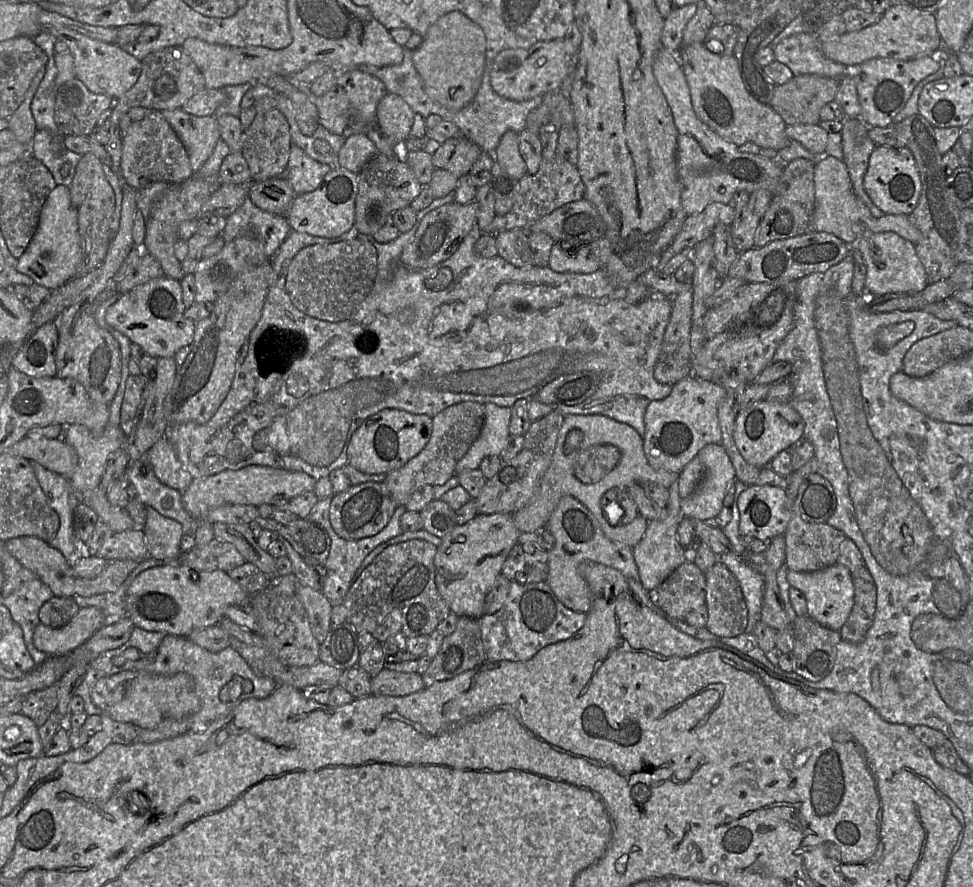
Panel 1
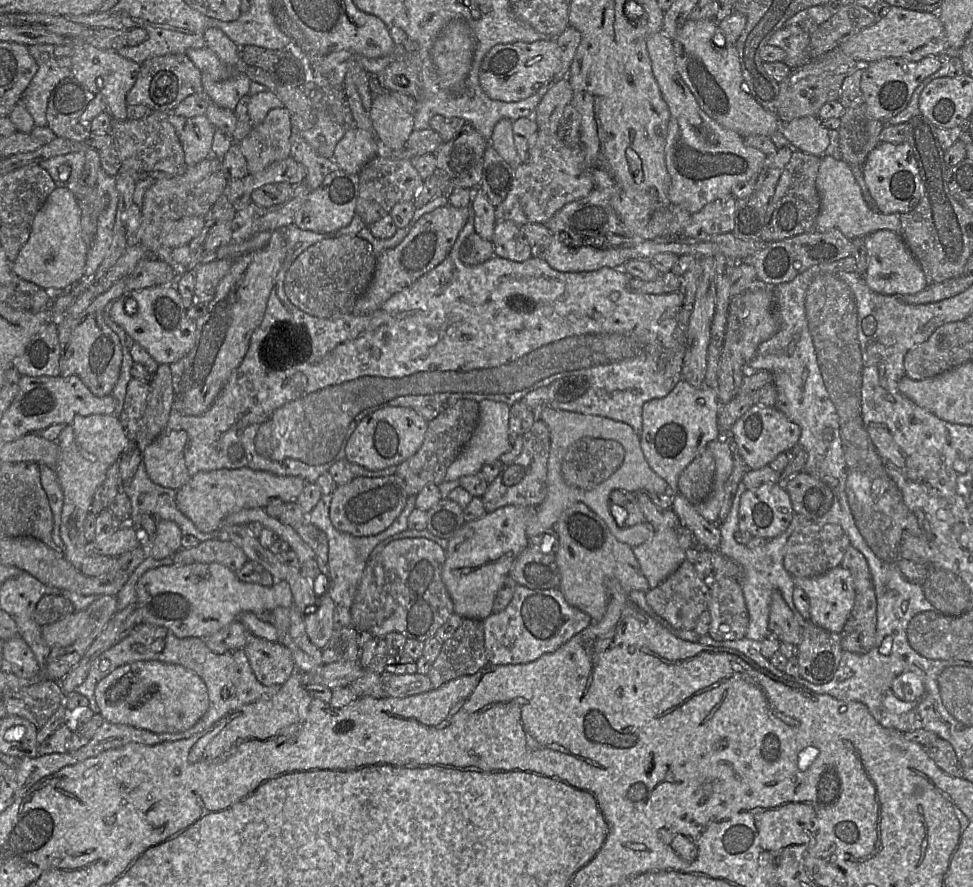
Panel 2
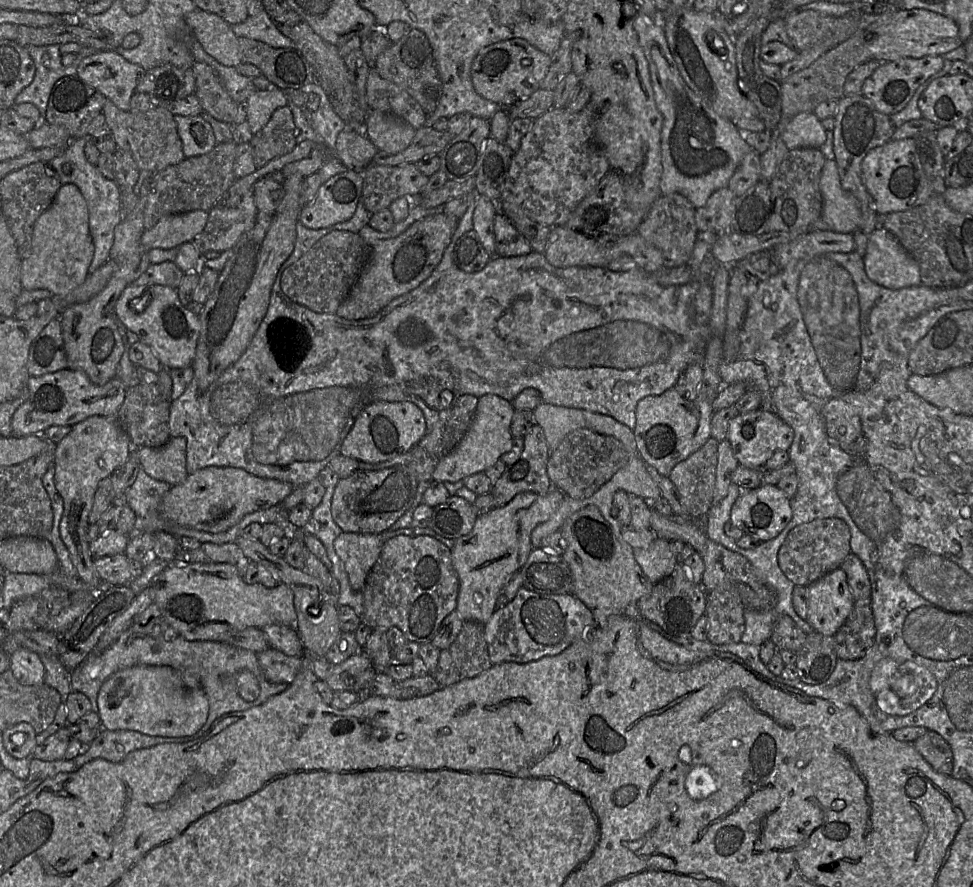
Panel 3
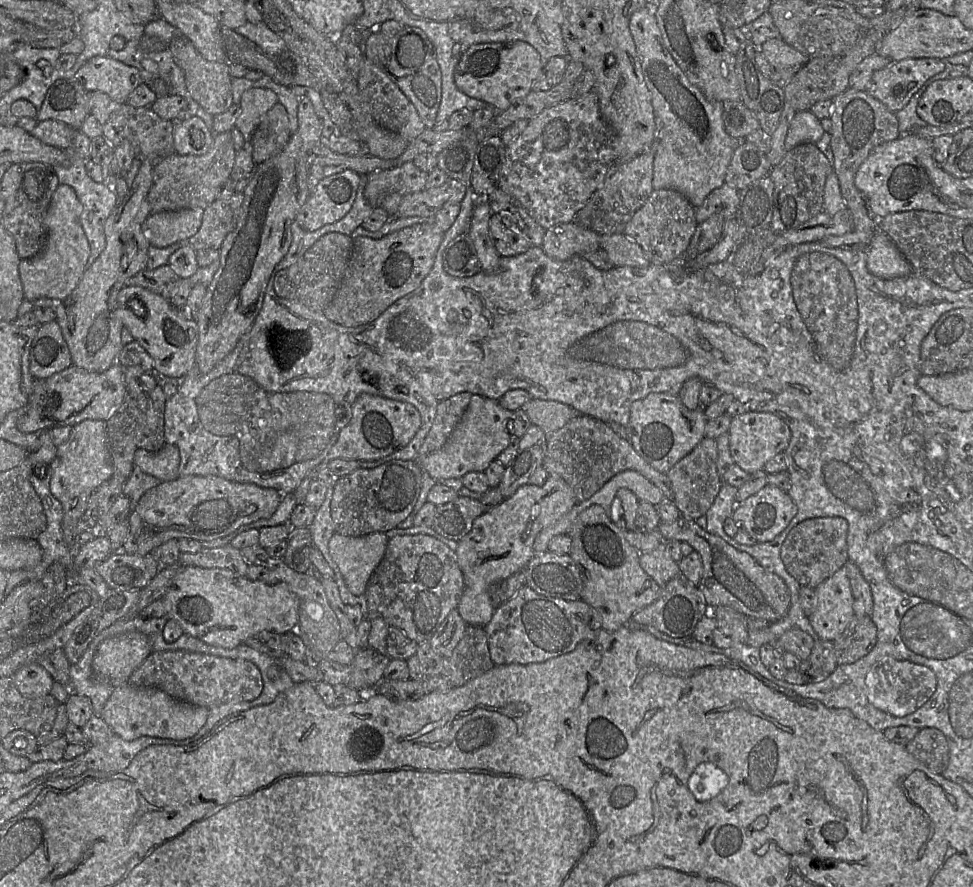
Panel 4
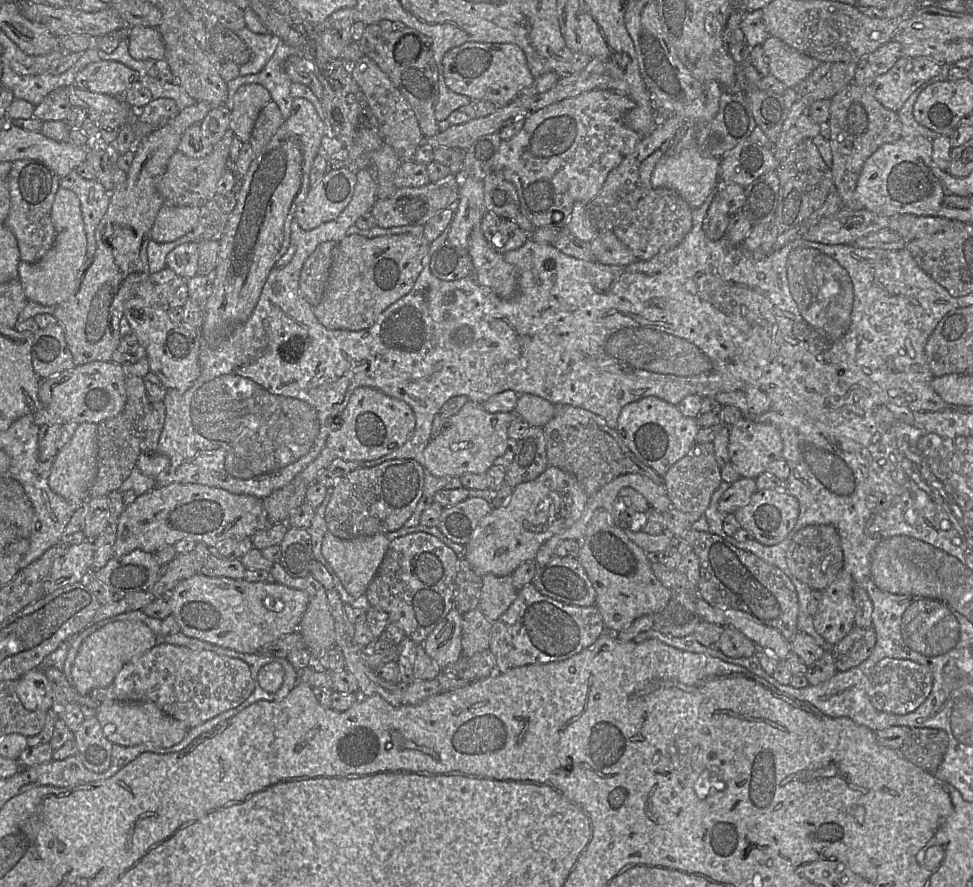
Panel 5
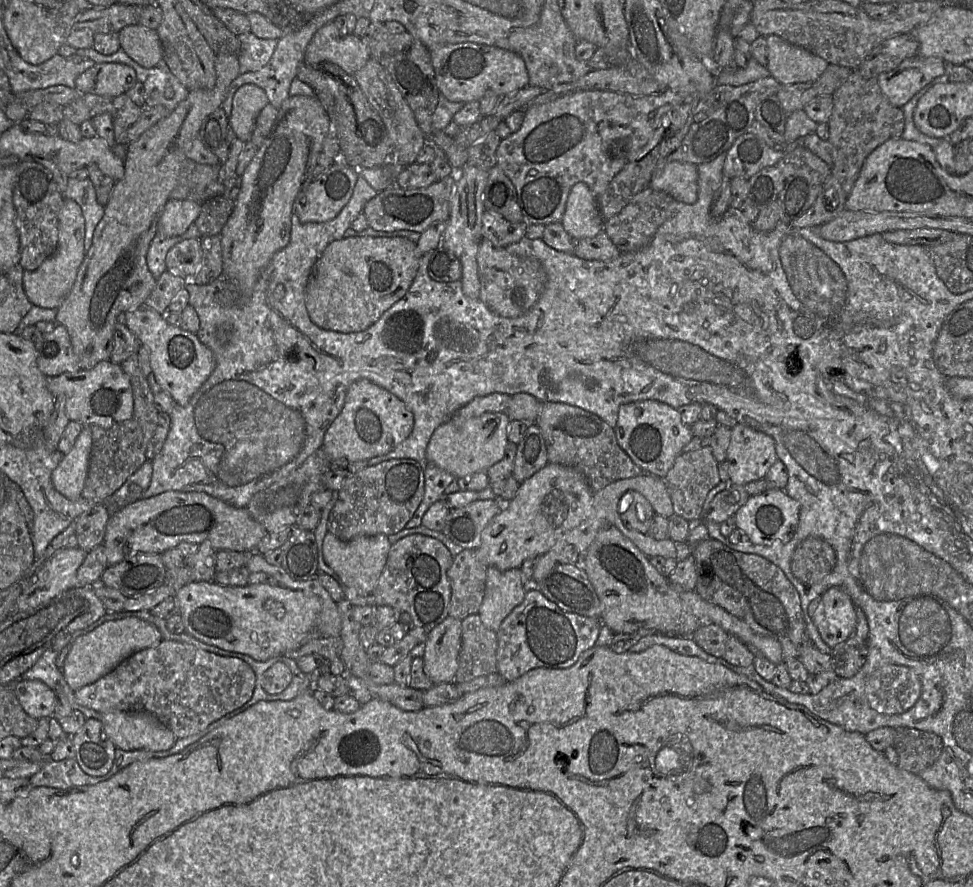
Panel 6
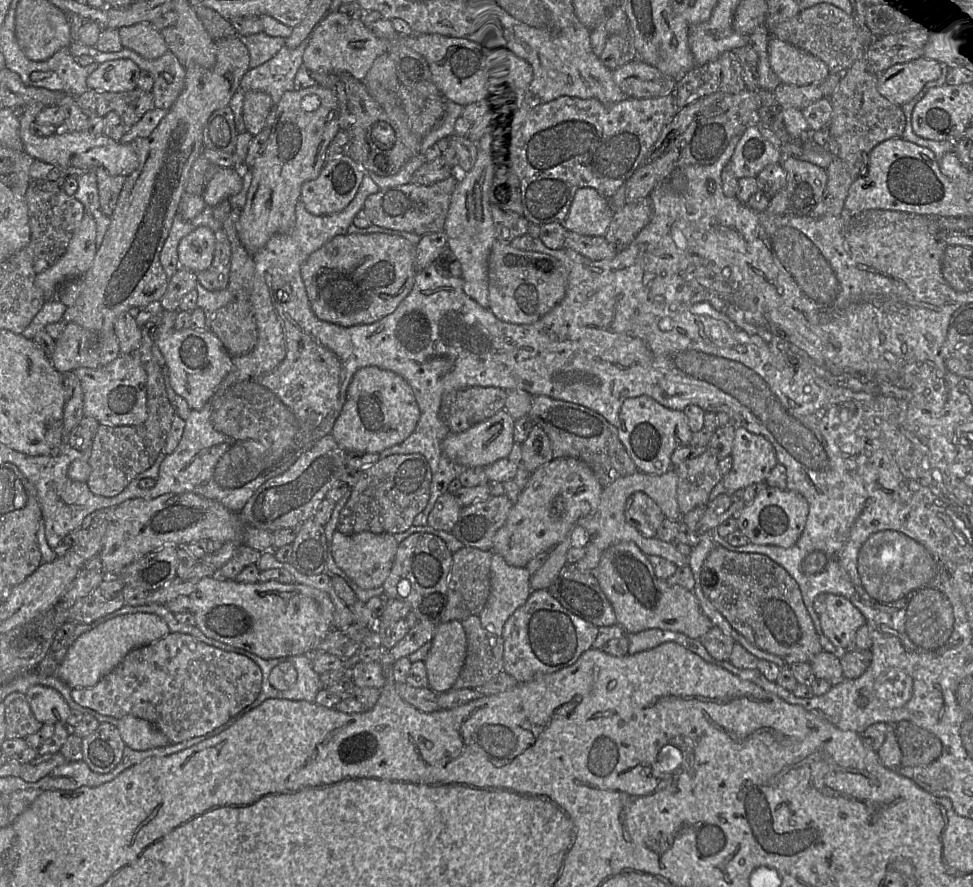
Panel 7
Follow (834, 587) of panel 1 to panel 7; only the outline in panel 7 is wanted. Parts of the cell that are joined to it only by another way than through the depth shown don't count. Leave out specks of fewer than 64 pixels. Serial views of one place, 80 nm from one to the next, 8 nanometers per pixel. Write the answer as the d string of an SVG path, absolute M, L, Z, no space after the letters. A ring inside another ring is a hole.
M827 593L825 609L818 615L823 634L838 652L851 649L859 628L866 623L862 613L845 597Z

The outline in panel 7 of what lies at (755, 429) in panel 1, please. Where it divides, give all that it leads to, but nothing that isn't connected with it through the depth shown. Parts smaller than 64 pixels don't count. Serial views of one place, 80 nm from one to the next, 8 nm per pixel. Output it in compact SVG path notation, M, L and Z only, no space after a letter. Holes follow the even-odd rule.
M742 426L735 427L731 470L722 478L726 492L759 482L765 482L778 463L775 449L762 435L752 433Z

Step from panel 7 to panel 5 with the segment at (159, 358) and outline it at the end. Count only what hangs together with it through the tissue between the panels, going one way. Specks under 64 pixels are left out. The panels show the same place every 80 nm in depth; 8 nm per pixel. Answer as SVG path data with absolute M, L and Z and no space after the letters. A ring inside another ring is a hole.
M125 362L122 368L125 373L126 403L123 410L116 416L101 421L97 424L97 476L89 491L89 497L108 496L111 492L118 490L122 483L129 477L136 466L139 455L143 452L147 455L157 453L158 443L163 431L166 419L166 407L164 401L151 402L144 384L145 377L139 377L128 369L129 362Z

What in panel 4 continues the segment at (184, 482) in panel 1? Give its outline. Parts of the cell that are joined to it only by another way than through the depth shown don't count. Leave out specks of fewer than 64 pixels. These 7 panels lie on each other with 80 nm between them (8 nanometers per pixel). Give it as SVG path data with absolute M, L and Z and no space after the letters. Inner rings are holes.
M165 444L158 452L137 449L134 465L161 482L174 481L179 475L180 454L175 445Z

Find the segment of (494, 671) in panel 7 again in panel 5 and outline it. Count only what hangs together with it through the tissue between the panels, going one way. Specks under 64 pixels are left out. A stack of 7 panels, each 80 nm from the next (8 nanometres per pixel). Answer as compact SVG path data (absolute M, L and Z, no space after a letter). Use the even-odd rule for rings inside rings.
M476 608L462 615L462 655L471 657L489 649L491 622Z

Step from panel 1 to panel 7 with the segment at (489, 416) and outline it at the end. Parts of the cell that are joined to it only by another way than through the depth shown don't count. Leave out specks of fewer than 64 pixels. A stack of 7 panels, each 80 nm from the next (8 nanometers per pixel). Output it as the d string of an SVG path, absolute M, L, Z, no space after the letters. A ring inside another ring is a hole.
M501 409L490 418L471 426L463 432L449 432L442 442L443 454L467 468L486 467L510 453L514 444L514 425L515 419L505 409Z

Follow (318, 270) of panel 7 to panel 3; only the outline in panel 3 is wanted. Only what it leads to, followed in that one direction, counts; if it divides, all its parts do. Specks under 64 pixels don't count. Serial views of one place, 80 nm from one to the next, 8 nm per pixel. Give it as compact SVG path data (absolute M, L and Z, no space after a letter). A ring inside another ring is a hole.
M434 214L416 221L397 237L374 242L366 264L336 315L347 320L371 318L393 299L417 288L440 263L458 222L454 216Z

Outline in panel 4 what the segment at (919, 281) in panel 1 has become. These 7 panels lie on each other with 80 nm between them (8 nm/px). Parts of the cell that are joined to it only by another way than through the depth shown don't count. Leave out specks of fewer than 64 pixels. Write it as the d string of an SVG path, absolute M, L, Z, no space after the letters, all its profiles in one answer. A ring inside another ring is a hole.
M880 230L873 233L867 247L867 268L882 279L904 277L914 272L895 243Z

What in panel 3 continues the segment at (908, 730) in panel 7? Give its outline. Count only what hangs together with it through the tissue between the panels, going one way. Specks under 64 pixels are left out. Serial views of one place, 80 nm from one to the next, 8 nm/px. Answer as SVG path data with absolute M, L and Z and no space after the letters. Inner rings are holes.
M933 730L927 731L916 739L914 747L939 773L951 775L953 770L953 752L947 741Z

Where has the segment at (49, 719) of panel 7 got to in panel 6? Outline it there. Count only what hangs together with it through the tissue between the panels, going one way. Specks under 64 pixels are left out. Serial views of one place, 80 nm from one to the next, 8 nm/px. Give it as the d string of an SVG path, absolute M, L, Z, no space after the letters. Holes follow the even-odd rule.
M18 679L14 691L24 708L33 718L53 717L56 705L56 692L40 680Z

